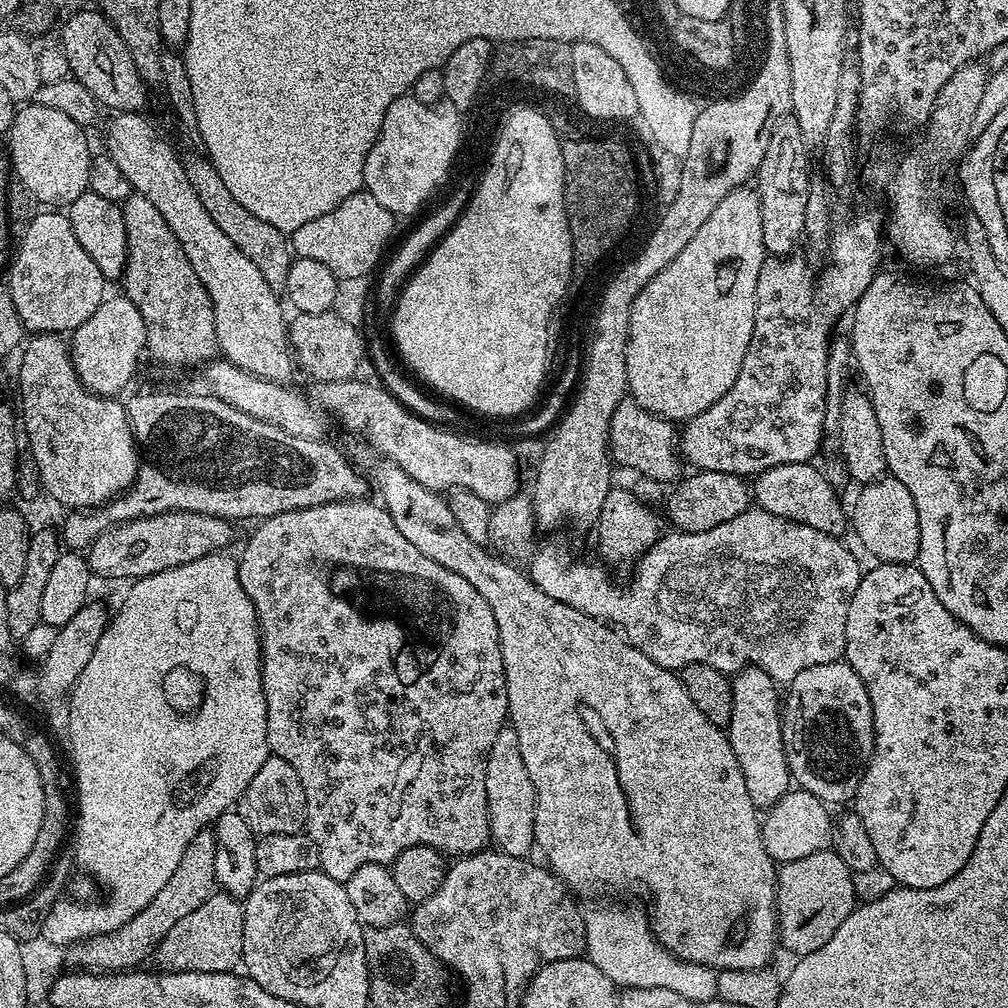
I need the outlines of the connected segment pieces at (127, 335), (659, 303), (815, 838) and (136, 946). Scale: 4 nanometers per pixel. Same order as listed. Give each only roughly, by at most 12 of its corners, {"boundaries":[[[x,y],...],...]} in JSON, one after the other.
{"boundaries":[[[109,295],[71,333],[84,387],[119,397],[146,352],[138,306]],[[735,188],[634,298],[631,399],[687,422],[734,386],[765,259]],[[790,790],[763,813],[760,833],[777,862],[825,851],[829,805]],[[211,827],[170,882],[116,931],[65,949],[72,968],[141,967],[186,914],[217,891]]]}

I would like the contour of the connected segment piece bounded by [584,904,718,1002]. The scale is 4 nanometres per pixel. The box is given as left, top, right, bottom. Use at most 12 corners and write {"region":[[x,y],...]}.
{"region":[[645,909],[584,912],[584,952],[617,989],[718,997],[717,969],[686,962]]}

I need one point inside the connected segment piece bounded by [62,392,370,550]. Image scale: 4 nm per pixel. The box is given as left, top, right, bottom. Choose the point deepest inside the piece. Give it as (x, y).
(208, 458)

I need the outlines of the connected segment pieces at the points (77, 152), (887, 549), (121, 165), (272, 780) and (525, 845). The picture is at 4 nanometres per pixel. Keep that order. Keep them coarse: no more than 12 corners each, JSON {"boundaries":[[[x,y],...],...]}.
{"boundaries":[[[28,102],[10,168],[44,206],[89,191],[94,155],[70,114]],[[891,476],[863,485],[850,512],[861,544],[915,563],[918,514]],[[117,111],[106,155],[166,218],[223,359],[291,381],[277,289],[222,234],[182,156]],[[269,755],[240,796],[257,836],[304,832],[294,766]],[[505,726],[486,762],[491,839],[533,851],[534,782]]]}

